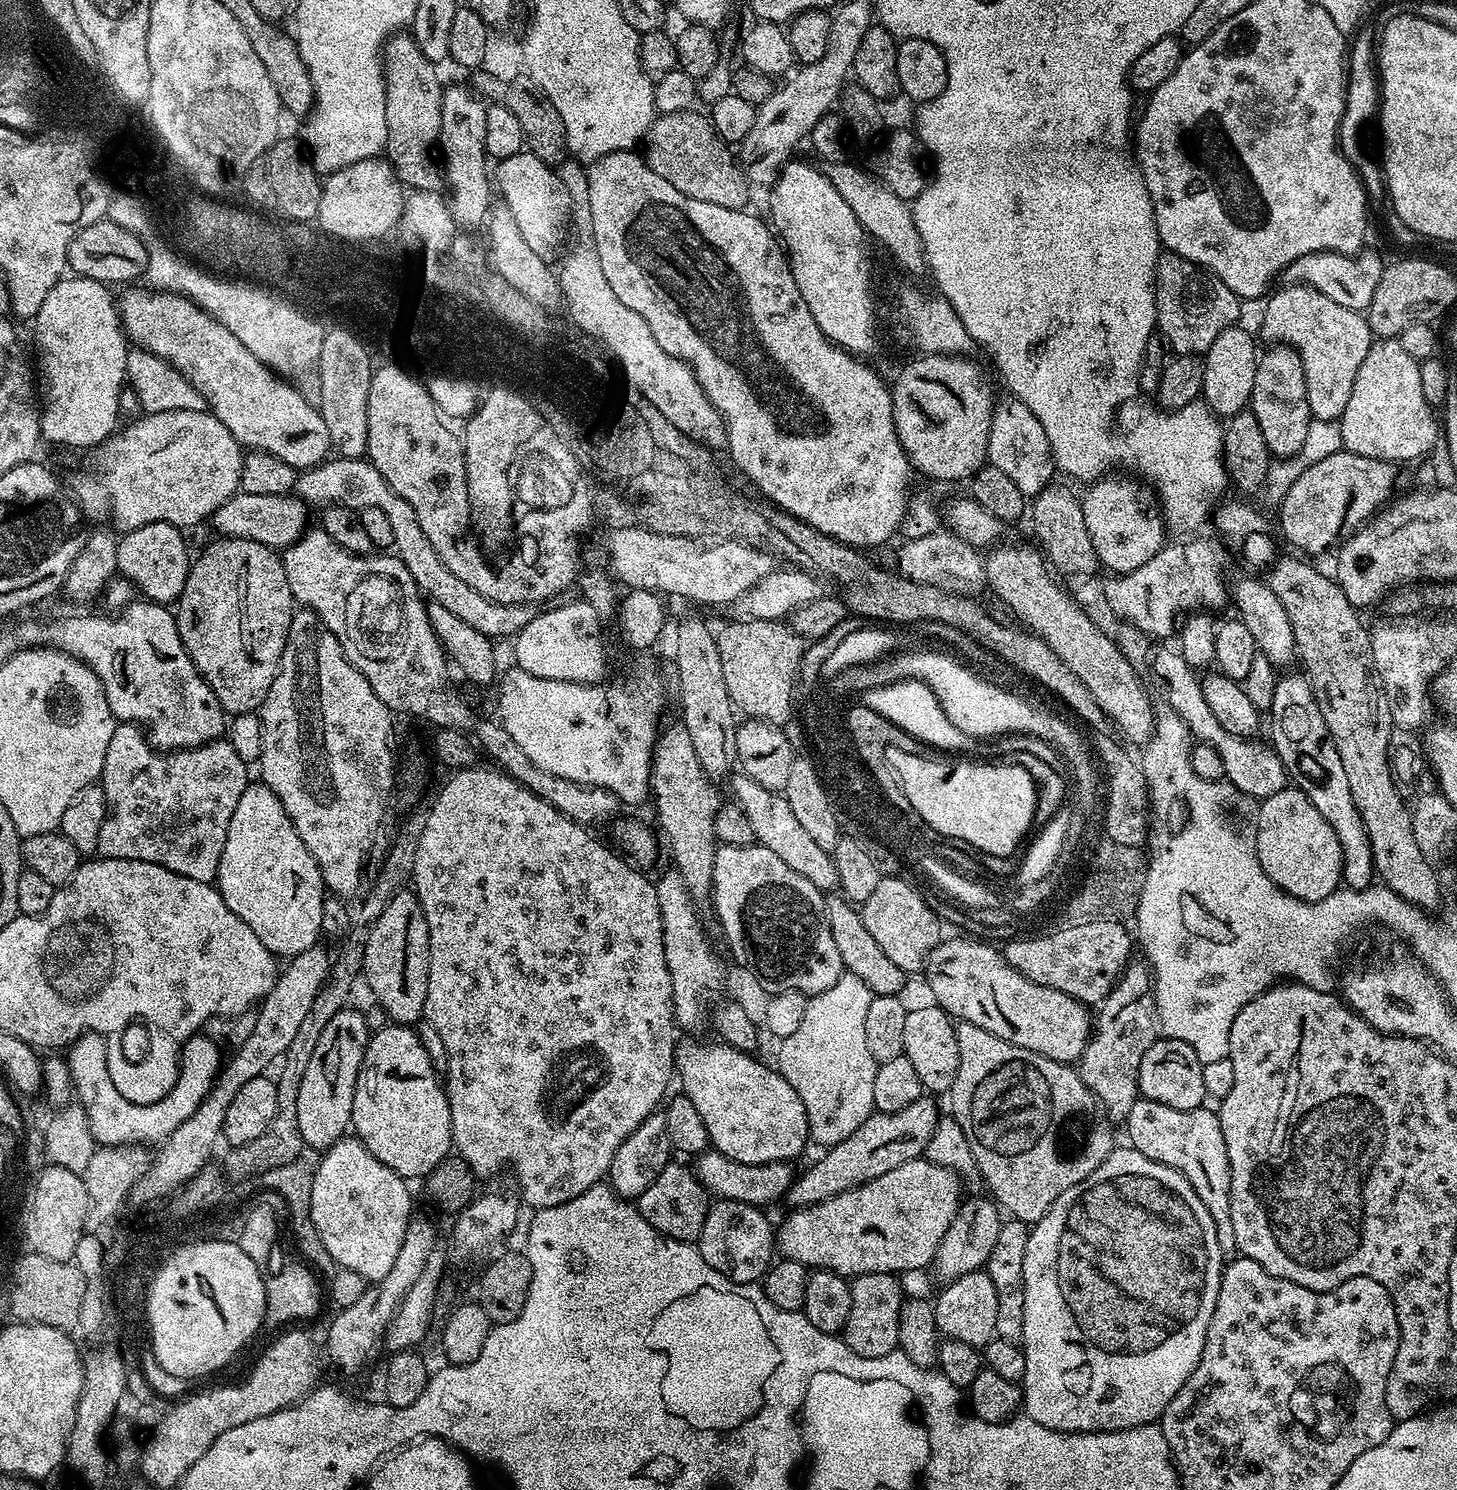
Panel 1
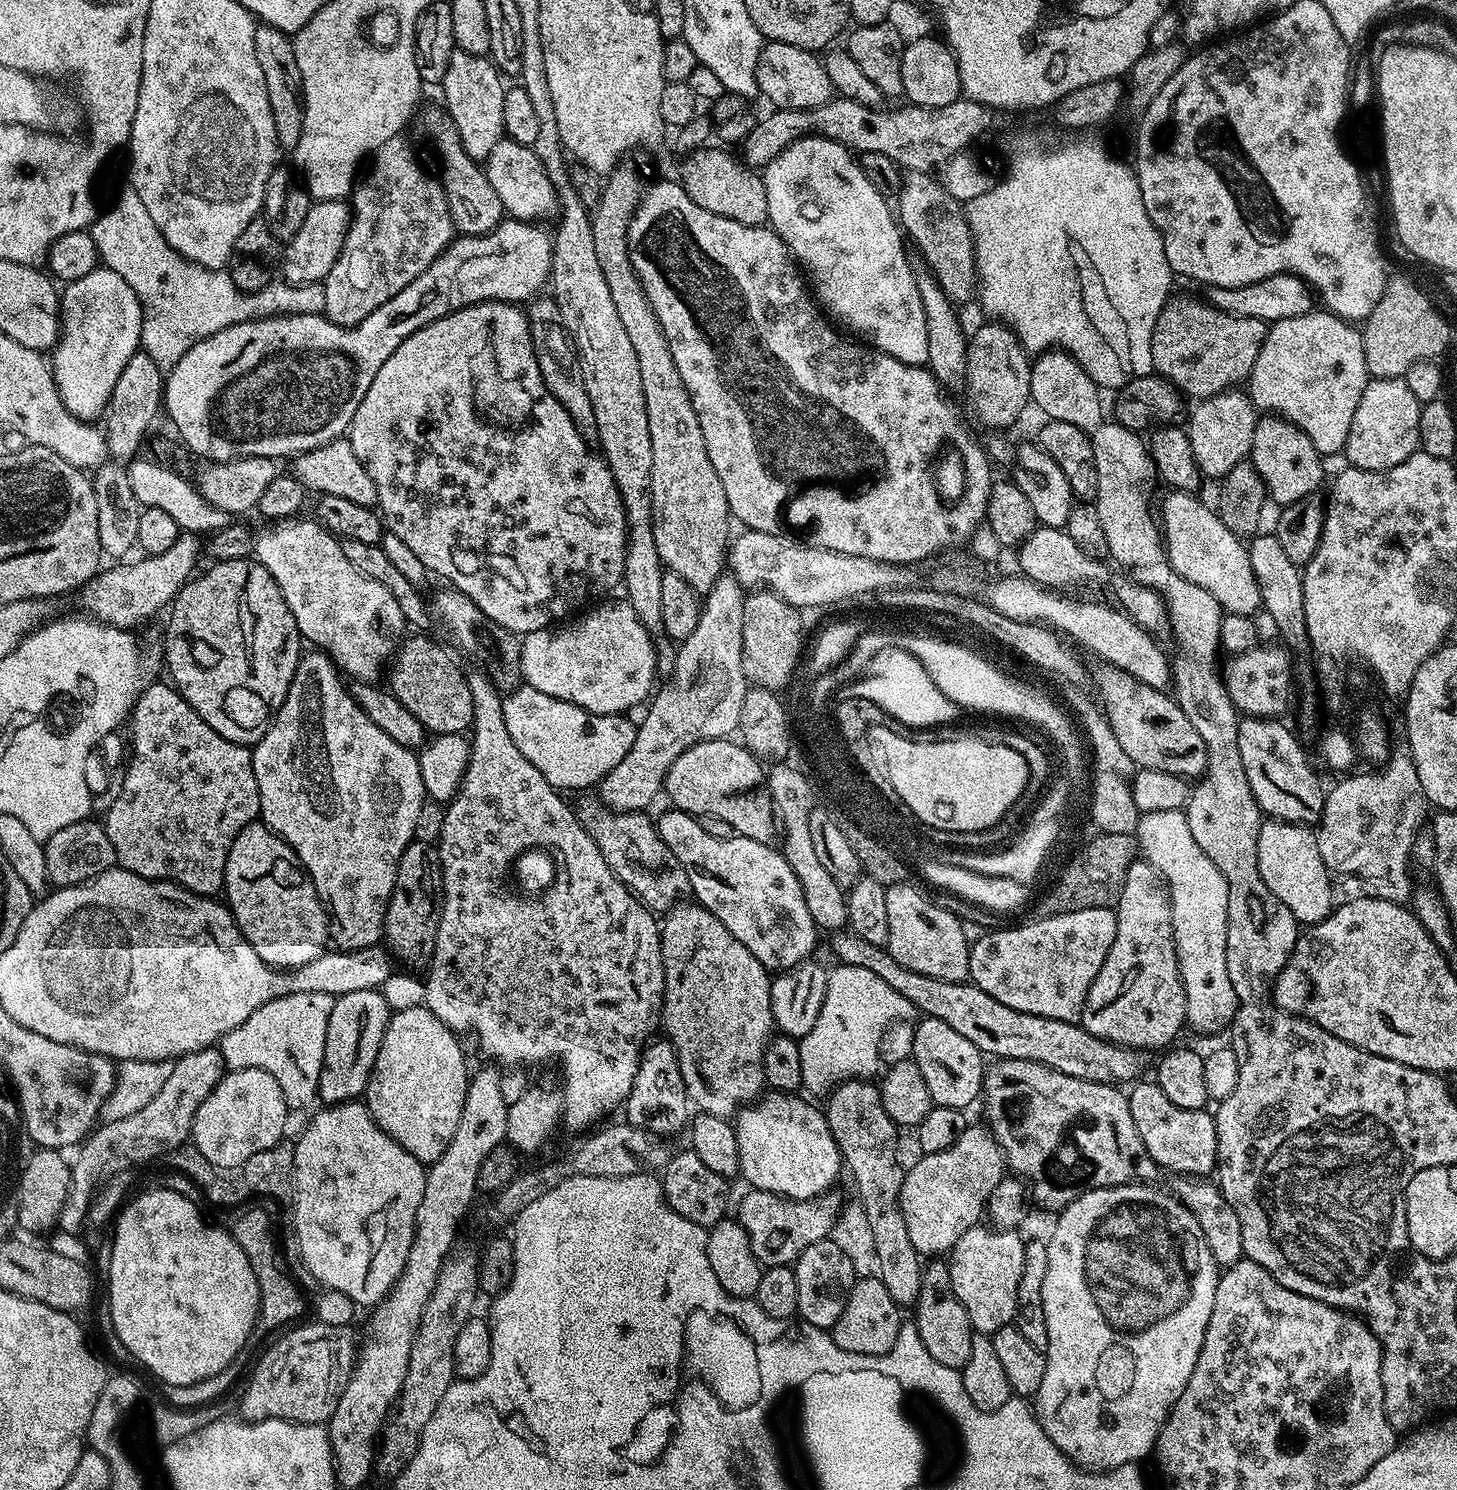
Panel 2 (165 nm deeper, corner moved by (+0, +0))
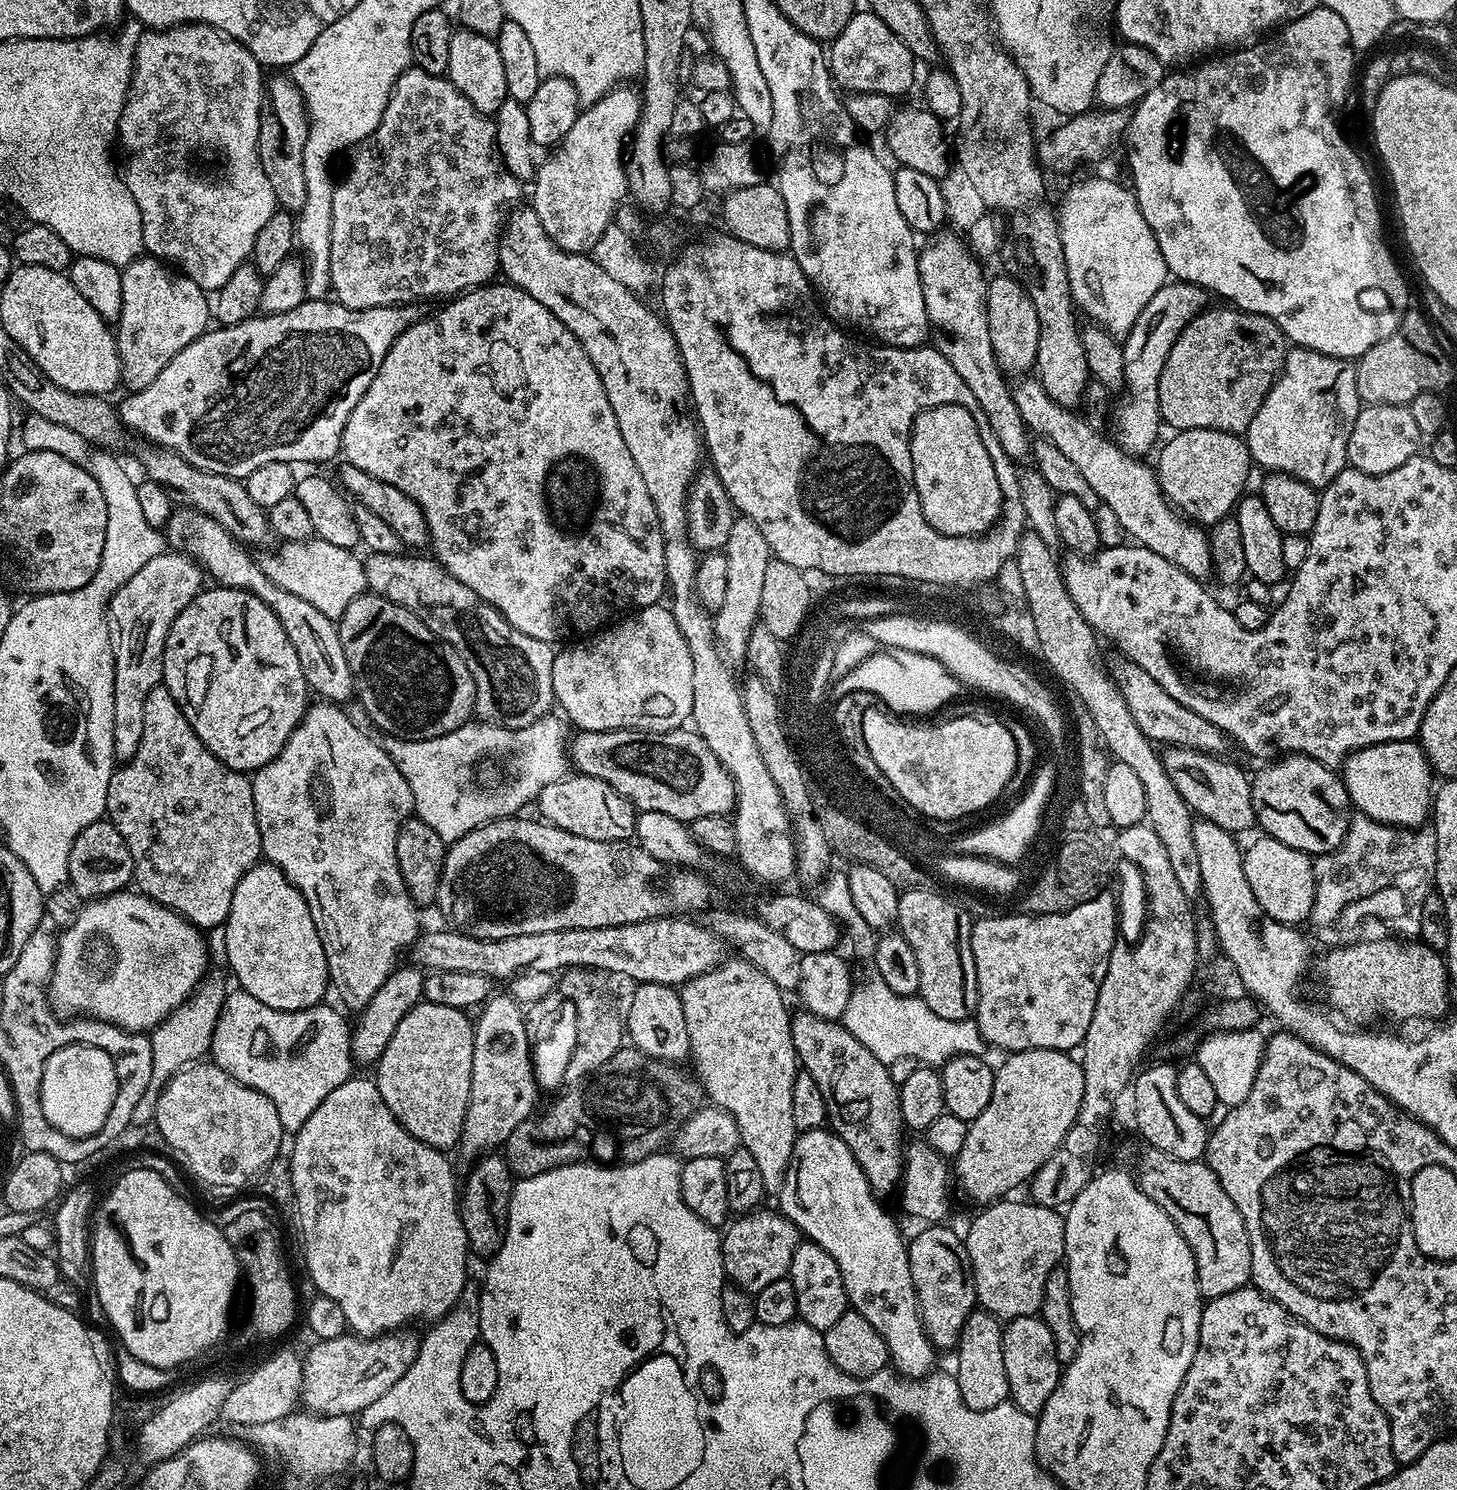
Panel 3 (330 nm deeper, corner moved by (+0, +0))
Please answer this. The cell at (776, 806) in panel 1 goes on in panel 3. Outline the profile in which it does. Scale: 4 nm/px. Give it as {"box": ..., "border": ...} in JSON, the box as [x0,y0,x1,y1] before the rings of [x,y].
{"box":[570,728,736,822],"border":[[[619,728],[613,732],[577,731],[575,735],[570,740],[570,760],[575,771],[602,778],[640,812],[670,814],[670,818],[691,822],[706,814],[728,816],[736,807],[732,775],[694,730],[633,732],[631,728]]]}

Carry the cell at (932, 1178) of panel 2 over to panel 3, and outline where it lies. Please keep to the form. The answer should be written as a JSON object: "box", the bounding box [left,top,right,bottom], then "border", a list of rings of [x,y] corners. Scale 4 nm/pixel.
{"box":[954,1048,1084,1206],"border":[[[1031,1048],[1030,1050],[1022,1050],[1021,1052],[1013,1052],[1005,1055],[1004,1061],[1001,1062],[1000,1068],[994,1072],[994,1090],[990,1098],[990,1106],[986,1106],[986,1110],[982,1110],[982,1114],[978,1114],[978,1118],[974,1118],[968,1125],[968,1133],[966,1134],[966,1146],[962,1146],[962,1150],[954,1158],[954,1180],[960,1188],[972,1200],[977,1200],[977,1205],[987,1206],[1001,1198],[1007,1197],[1020,1183],[1031,1181],[1032,1175],[1044,1165],[1054,1154],[1054,1150],[1058,1150],[1060,1145],[1064,1143],[1066,1134],[1076,1124],[1076,1119],[1080,1113],[1082,1106],[1082,1098],[1084,1097],[1084,1065],[1079,1059],[1076,1060],[1075,1055],[1068,1052],[1059,1052],[1053,1048]]]}

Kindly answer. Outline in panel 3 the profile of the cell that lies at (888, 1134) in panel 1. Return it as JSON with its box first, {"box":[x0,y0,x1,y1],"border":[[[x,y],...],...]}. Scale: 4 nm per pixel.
{"box":[720,1210,802,1294],"border":[[[753,1210],[737,1215],[736,1221],[733,1219],[723,1229],[720,1242],[727,1279],[749,1294],[763,1290],[765,1286],[770,1286],[770,1282],[785,1279],[794,1258],[794,1250],[802,1242],[802,1233],[794,1226],[794,1222],[790,1222],[779,1211],[764,1211]]]}

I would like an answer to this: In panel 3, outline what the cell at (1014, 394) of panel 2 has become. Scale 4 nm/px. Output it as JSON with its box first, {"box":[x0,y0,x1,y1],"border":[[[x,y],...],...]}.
{"box":[988,275,1040,374],"border":[[[1007,275],[991,277],[988,280],[988,321],[992,349],[1001,372],[1028,374],[1033,371],[1038,354],[1038,338],[1040,337],[1038,310],[1034,310],[1034,302],[1030,302],[1019,279],[1015,275]]]}

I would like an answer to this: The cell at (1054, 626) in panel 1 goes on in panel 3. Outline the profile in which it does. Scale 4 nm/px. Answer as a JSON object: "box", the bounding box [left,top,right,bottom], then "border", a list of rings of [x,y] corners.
{"box":[1162,746,1256,834],"border":[[[1175,746],[1165,747],[1162,759],[1166,774],[1170,774],[1170,782],[1174,782],[1178,794],[1182,794],[1188,807],[1199,819],[1214,822],[1222,826],[1222,830],[1233,834],[1241,834],[1256,824],[1252,781],[1249,773],[1244,773],[1238,765],[1230,764],[1226,758]]]}

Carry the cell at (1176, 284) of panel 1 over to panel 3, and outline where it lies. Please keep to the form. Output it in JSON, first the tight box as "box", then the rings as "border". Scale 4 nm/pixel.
{"box":[1158,306,1289,433],"border":[[[1209,306],[1199,312],[1178,334],[1170,346],[1170,358],[1162,366],[1158,382],[1158,402],[1160,418],[1172,430],[1185,432],[1201,428],[1219,432],[1247,433],[1254,414],[1262,406],[1266,394],[1274,386],[1277,376],[1284,370],[1284,357],[1289,345],[1284,338],[1284,331],[1270,318],[1253,312],[1241,312],[1235,306]]]}

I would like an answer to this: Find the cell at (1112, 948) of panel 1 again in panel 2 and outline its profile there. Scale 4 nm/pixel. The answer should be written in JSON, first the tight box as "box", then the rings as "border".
{"box":[968,908,1116,1021],"border":[[[1091,908],[1090,910],[1078,910],[1070,914],[1058,914],[1057,916],[1045,916],[1036,918],[1033,924],[1020,924],[1017,928],[1000,928],[997,932],[988,932],[971,941],[968,950],[968,974],[971,983],[977,984],[990,998],[998,998],[1002,1006],[1010,1006],[1014,1010],[1022,1010],[1026,1014],[1034,1014],[1042,1018],[1058,1018],[1059,1020],[1079,1021],[1084,1012],[1084,1004],[1088,1001],[1088,991],[1098,978],[1098,970],[1102,970],[1102,962],[1106,962],[1106,954],[1110,954],[1110,946],[1114,946],[1114,934],[1116,933],[1116,913],[1111,908]]]}

